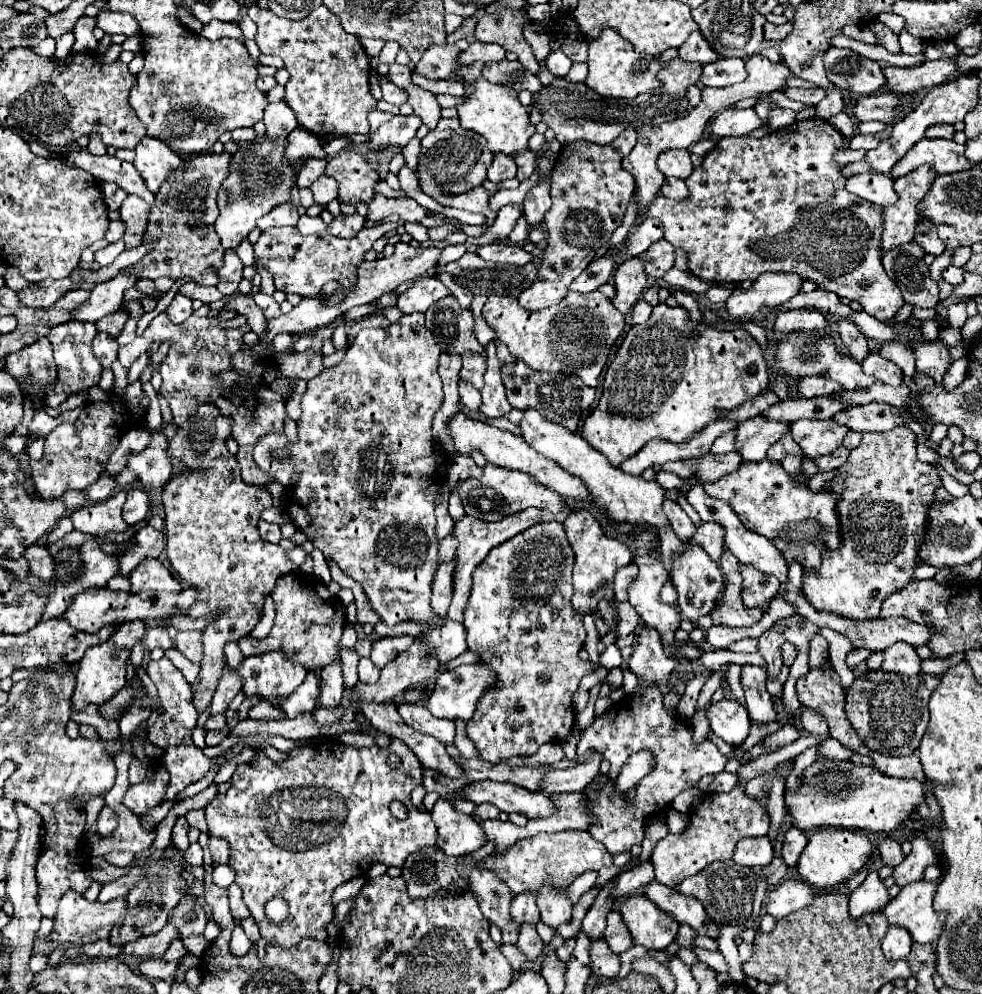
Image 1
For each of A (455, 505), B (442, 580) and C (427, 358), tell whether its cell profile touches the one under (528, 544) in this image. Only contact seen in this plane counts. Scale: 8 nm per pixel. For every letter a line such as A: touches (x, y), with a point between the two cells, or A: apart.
A: apart
B: apart
C: touches (465, 636)

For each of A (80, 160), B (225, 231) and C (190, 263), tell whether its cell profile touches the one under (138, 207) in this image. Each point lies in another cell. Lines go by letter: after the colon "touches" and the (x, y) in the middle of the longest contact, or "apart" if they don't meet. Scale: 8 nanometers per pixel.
A: touches (140, 198)
B: apart
C: touches (144, 232)

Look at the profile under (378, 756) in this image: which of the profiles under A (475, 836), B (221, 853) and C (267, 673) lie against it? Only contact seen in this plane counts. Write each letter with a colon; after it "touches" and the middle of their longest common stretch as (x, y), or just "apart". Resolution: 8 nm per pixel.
A: touches (434, 826)
B: touches (225, 841)
C: apart

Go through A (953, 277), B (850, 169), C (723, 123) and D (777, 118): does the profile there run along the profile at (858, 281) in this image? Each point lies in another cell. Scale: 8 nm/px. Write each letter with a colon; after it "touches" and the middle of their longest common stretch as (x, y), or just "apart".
A: apart
B: touches (842, 173)
C: touches (735, 136)
D: touches (783, 128)

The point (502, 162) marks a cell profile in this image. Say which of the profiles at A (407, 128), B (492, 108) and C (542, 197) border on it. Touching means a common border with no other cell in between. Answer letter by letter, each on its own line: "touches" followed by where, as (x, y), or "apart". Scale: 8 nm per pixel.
A: apart
B: touches (504, 154)
C: apart

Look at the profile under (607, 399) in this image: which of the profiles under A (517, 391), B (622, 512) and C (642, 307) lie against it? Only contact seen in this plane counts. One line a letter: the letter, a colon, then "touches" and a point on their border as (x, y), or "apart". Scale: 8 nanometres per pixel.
A: touches (582, 421)
B: touches (597, 450)
C: touches (645, 320)

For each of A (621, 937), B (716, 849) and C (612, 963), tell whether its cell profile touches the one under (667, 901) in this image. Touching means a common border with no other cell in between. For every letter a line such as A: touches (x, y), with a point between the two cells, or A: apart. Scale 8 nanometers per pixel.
A: apart
B: touches (664, 884)
C: apart

